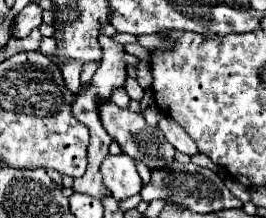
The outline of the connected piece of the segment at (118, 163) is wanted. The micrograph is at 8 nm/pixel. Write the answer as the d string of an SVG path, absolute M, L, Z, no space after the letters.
M125 153L107 155L101 163L101 175L105 187L113 193L115 199L125 199L141 191L141 177L135 169L135 161Z

